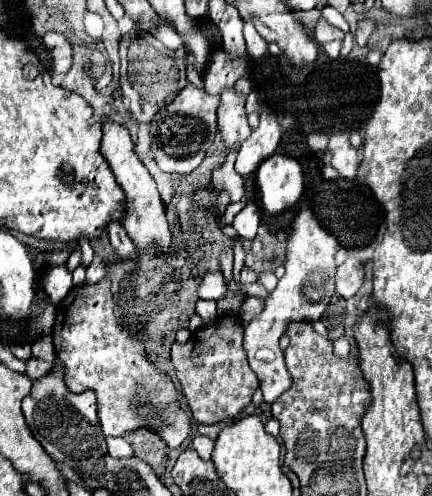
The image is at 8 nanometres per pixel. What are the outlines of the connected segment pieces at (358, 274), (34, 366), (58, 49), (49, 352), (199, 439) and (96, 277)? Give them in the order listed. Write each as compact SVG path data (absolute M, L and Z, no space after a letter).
M346 259L336 271L336 293L344 299L350 299L364 281L364 265L358 259Z
M30 361L30 367L28 367L28 371L26 371L26 375L30 377L30 379L40 379L40 377L44 377L44 375L48 375L50 371L52 371L52 363L48 363L48 367L44 367L44 361Z
M48 31L44 35L44 43L46 43L46 47L50 49L50 53L54 57L52 75L54 77L64 75L72 65L72 45L70 45L70 41L58 31Z
M40 337L38 341L32 343L32 357L36 359L56 359L56 351L52 345L52 337Z
M196 435L196 437L192 439L192 447L198 451L198 455L200 455L204 461L208 461L208 459L210 459L210 453L212 453L212 449L214 449L214 441L212 441L210 437L206 437L206 435Z
M94 255L92 263L90 263L90 267L88 267L88 273L86 273L86 283L96 283L96 281L100 281L100 279L104 277L104 273L106 273L106 265L104 265L102 257L100 257L100 255Z

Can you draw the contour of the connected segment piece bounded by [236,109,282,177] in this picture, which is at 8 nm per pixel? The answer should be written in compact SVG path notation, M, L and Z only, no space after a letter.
M264 109L260 113L260 125L252 131L252 135L242 143L236 157L236 171L240 175L256 173L258 165L270 157L282 137L282 127L276 121L276 113L272 109Z

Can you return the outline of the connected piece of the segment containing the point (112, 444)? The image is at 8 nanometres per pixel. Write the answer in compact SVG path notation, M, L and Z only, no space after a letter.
M108 437L106 443L108 443L108 453L112 457L132 457L134 455L132 445L124 437Z

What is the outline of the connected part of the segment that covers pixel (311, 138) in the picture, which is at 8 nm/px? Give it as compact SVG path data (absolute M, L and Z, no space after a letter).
M312 133L306 137L308 139L308 147L312 153L322 153L326 151L328 147L328 135L322 135L322 133Z

